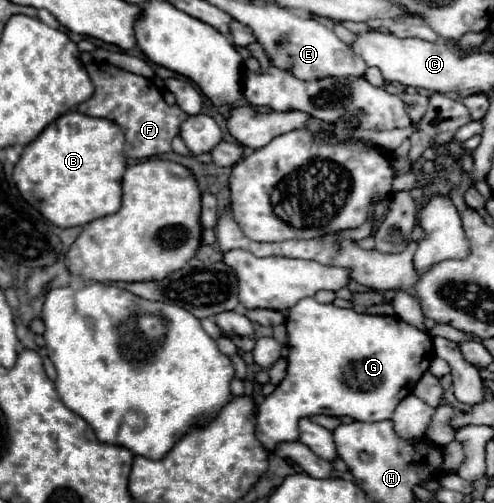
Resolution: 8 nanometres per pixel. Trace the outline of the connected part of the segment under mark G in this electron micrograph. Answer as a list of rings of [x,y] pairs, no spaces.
[[[305,297],[287,311],[287,375],[277,389],[263,399],[257,407],[257,439],[267,451],[273,451],[277,443],[299,439],[299,419],[311,415],[349,415],[355,421],[385,421],[391,419],[397,403],[405,399],[421,375],[429,369],[433,359],[433,337],[427,331],[413,329],[413,325],[401,321],[397,315],[367,315],[353,309],[339,309],[331,303],[317,303],[313,297]]]

